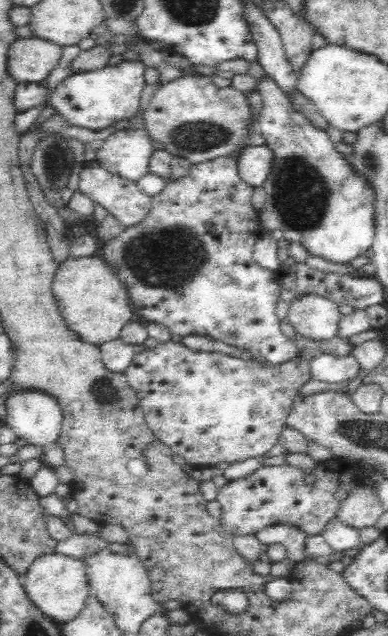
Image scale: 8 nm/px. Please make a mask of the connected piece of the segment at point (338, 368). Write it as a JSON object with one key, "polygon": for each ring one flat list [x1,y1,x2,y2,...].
{"polygon":[[351,352,343,356,315,354,310,359,312,379,325,383,349,381,360,372,359,361]]}

